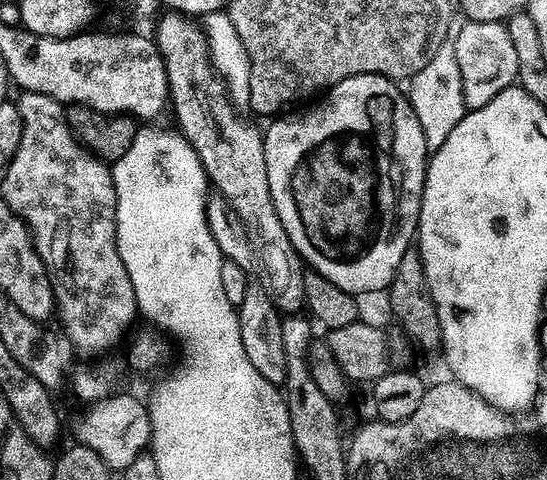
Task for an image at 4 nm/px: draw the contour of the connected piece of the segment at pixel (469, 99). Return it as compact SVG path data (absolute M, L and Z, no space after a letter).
M465 21L463 25L454 34L454 56L458 56L458 72L462 72L465 107L468 110L477 110L490 104L490 100L494 100L498 92L517 81L520 65L505 23Z

